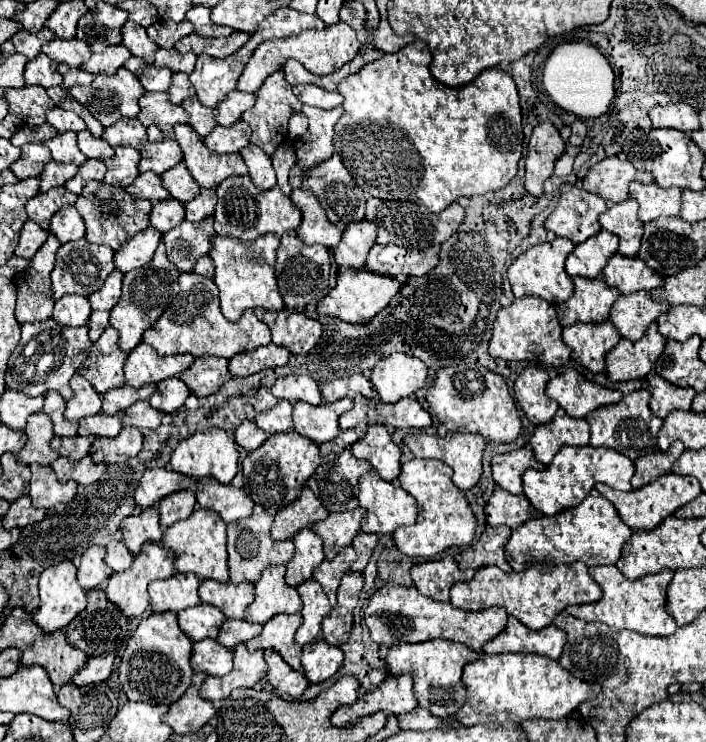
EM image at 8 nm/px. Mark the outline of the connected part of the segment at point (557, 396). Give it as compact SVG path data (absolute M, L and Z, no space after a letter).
M568 369L562 375L550 379L546 385L546 395L576 419L584 419L590 411L602 405L618 403L622 399L620 391L598 387L582 379L574 369Z

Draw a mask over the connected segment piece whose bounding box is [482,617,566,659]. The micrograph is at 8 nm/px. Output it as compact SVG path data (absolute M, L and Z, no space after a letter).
M508 617L506 629L498 637L494 637L490 643L486 643L482 651L488 655L536 653L548 659L558 659L564 643L566 643L566 633L554 625L544 627L542 631L530 631L526 625L518 623L518 619Z

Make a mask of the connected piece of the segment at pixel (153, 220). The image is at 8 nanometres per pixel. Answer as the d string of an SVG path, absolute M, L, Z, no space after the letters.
M164 199L164 201L158 201L154 207L152 207L152 213L150 213L150 225L154 229L158 229L160 233L164 231L170 231L174 229L178 223L184 221L184 203L178 201L178 199Z

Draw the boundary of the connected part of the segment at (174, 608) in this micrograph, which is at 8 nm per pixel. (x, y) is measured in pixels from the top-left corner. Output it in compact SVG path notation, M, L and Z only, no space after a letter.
M176 573L164 581L152 581L148 585L150 609L154 613L178 613L194 607L200 603L198 585L200 579L194 573Z

